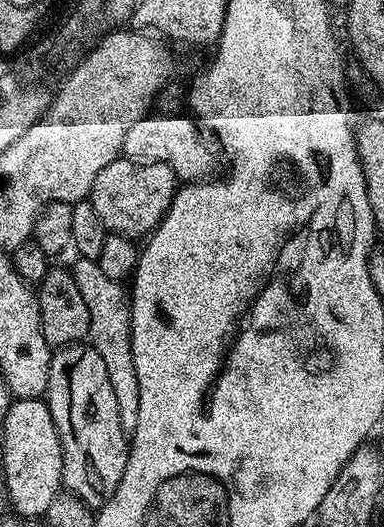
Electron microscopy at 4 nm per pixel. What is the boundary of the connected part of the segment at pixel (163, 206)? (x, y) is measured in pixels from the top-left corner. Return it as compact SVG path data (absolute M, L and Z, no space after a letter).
M119 156L96 176L96 184L92 184L88 200L96 208L107 231L127 236L146 236L162 223L179 185L178 175L168 164L133 162L131 158Z

